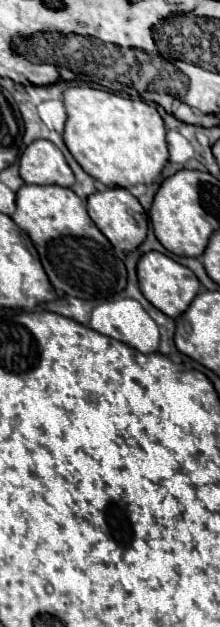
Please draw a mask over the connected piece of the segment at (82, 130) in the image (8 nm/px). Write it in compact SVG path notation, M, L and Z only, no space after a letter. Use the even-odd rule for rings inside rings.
M74 85L64 91L64 107L68 113L64 125L64 143L78 165L108 187L150 185L168 163L166 127L156 107L142 99L132 101L116 93Z

